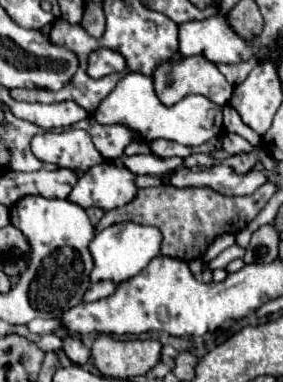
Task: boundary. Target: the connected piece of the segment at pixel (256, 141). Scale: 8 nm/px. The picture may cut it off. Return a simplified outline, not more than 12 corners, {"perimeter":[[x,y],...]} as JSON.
{"perimeter":[[229,104],[223,108],[227,132],[243,136],[249,144],[261,146],[255,134]]}

